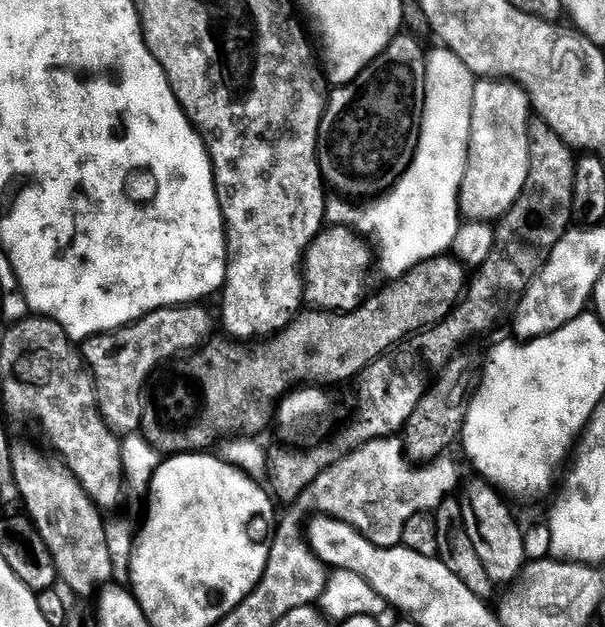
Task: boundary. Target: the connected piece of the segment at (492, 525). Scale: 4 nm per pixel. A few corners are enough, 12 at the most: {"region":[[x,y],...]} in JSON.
{"region":[[483,478],[465,485],[460,522],[492,583],[527,560],[523,530]]}

